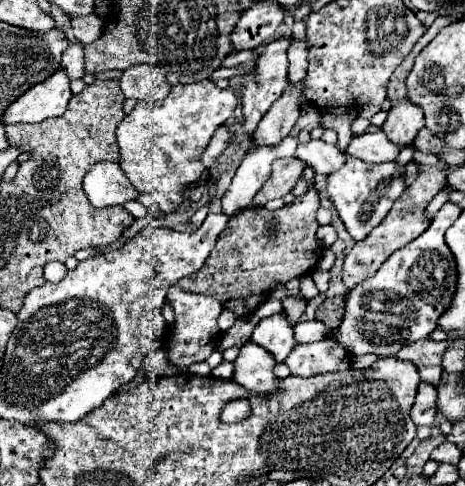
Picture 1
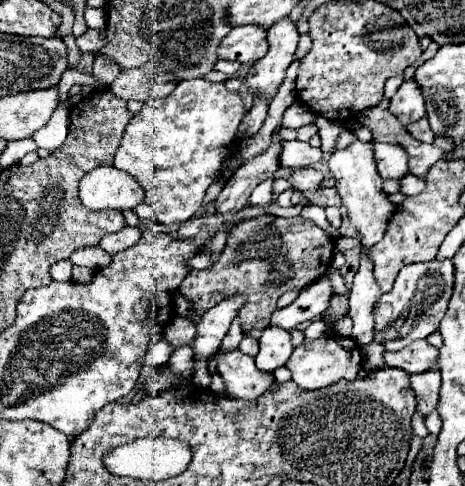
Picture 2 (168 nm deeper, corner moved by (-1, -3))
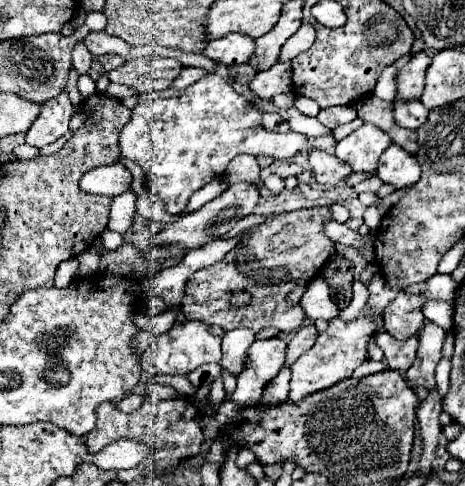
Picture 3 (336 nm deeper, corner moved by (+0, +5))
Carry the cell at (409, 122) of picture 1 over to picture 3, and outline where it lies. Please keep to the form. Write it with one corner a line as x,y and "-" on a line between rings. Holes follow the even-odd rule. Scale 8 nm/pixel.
421,50
413,54
409,64
405,64
399,70
399,84
397,84
397,96
401,100
413,100
423,94
425,88
425,72
431,64
431,50

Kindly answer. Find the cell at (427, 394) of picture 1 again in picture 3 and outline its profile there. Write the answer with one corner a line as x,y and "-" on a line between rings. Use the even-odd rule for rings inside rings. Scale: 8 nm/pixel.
427,322
417,336
419,336
417,358
413,366
405,372
405,378
427,390
433,390
435,388
435,366
441,358
445,330
439,328
437,324

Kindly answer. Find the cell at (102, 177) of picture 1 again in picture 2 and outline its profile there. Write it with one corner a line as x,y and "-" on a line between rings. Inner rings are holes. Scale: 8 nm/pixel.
100,166
80,180
80,200
90,210
132,210
144,200
144,192
130,174
114,166

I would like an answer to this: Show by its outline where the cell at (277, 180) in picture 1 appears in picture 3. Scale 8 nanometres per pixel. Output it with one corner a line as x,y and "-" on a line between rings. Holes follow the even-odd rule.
315,150
315,158
311,158
311,166
315,170
315,180
327,188
337,186
339,182
347,180
353,174
351,168
343,164
343,160
321,150

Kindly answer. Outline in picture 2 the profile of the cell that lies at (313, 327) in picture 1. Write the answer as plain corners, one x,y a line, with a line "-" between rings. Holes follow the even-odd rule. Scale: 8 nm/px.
312,320
306,330
304,330
306,338
320,338
320,336
326,336
328,334
328,324
324,324
322,320

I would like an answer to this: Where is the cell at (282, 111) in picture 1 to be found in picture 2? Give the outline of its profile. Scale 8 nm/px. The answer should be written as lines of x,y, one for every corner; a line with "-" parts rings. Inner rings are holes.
278,130
272,134
270,146
250,158
248,162
244,162
224,184
218,200
216,200
216,210
220,210
220,214
224,212
236,212
240,208
244,208
248,204
248,198
252,194
252,190
258,186
258,182
270,178
278,168
280,168
280,154
278,150
282,148
282,138
278,134

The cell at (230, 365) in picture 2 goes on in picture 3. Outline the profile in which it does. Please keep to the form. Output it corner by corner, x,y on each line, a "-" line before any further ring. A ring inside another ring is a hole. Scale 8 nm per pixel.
183,322
183,324
173,324
171,330
167,330
165,334
157,336
153,342
153,364
157,368
159,374
171,374
171,376
187,376
189,372
193,372
195,368
209,364
209,362
219,362
221,358
221,338
213,336
209,332
207,324
199,324
199,322

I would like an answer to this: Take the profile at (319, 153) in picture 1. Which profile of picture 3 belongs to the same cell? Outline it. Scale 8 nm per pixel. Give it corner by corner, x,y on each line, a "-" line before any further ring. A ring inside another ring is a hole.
205,76
171,98
139,100
119,138
121,156
143,166
147,189
155,190
169,214
181,214
189,198
215,176
221,178
235,156
265,154
287,160
307,144
307,138
297,132
267,132
259,118
261,114
225,78

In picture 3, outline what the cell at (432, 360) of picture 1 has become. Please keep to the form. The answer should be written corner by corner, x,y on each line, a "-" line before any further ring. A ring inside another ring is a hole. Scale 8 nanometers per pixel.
379,332
375,336
375,342
385,352
385,362
391,370
407,372
411,368
417,354
417,336
411,336
409,340
401,342
389,336
387,332

